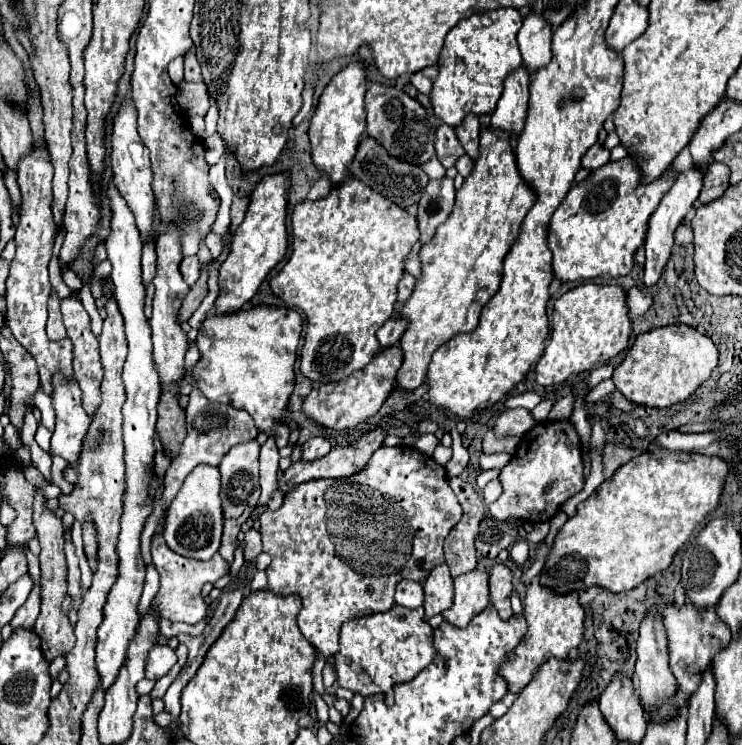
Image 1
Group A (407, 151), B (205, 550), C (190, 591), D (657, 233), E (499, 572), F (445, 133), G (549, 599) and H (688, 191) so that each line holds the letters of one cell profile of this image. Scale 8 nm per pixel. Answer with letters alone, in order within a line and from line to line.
A
B
C
D H
E
F
G

